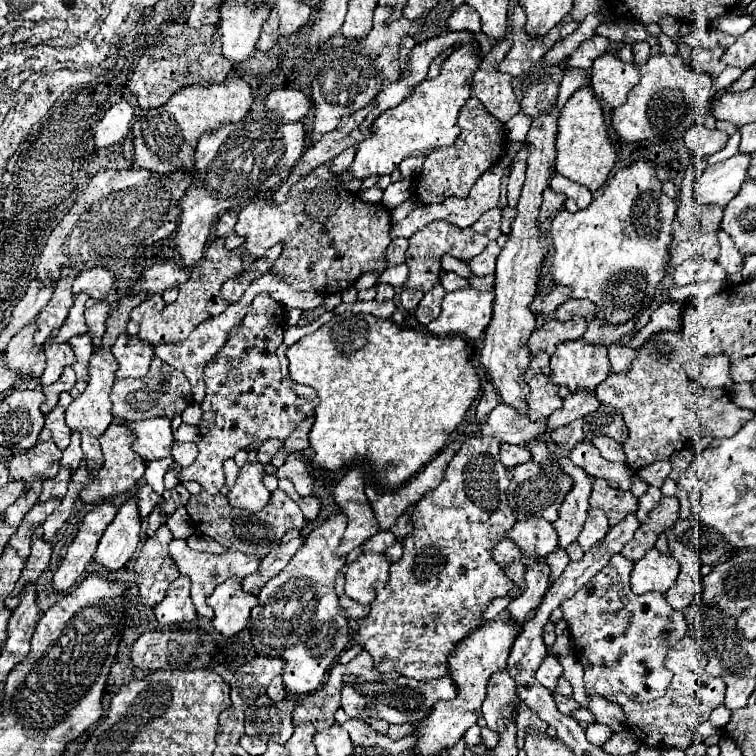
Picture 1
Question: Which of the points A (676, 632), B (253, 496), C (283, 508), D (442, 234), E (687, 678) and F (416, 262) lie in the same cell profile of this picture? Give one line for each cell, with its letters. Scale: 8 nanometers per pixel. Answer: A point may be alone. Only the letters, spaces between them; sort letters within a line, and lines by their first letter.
A
B
C
D F
E

